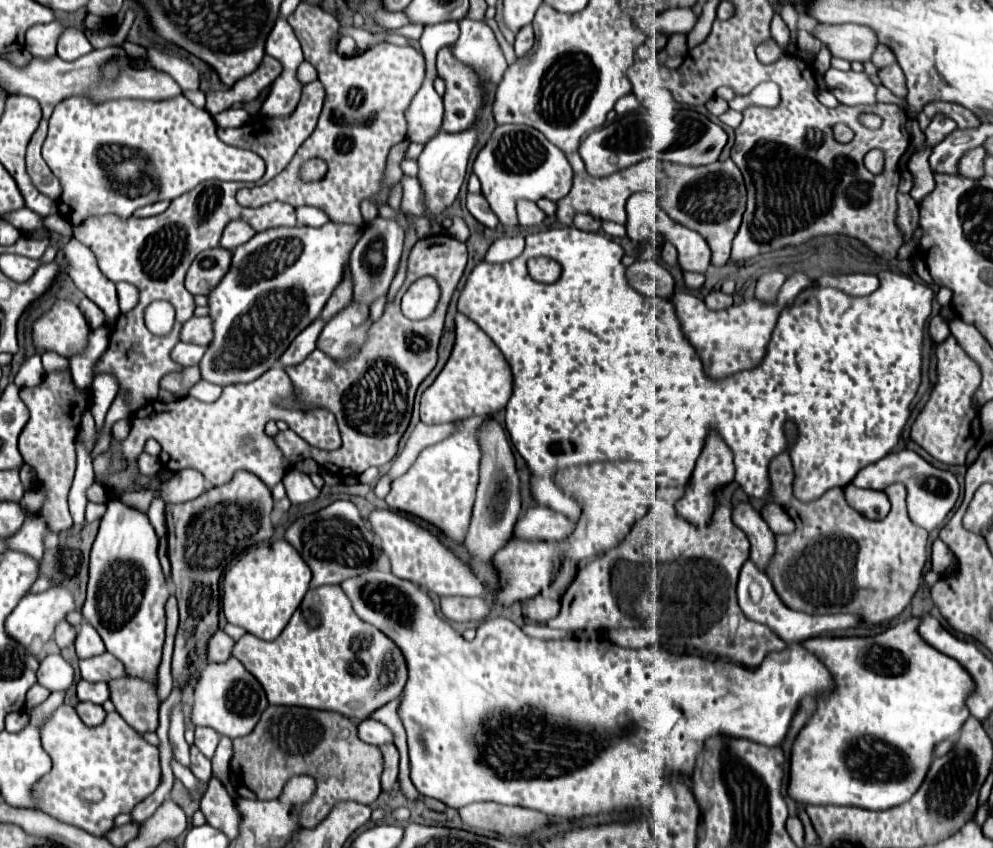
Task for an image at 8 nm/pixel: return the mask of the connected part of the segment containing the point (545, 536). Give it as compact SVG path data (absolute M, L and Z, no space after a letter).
M546 506L528 508L514 524L514 536L526 542L534 540L558 542L570 536L570 532L572 532L570 520L564 514L554 512L552 508Z

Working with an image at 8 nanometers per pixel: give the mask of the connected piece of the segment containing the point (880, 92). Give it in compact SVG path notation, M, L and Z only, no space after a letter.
M876 86L876 100L878 100L878 102L894 102L894 104L906 108L906 100L896 98L896 96L894 96L888 88L884 88L884 86Z

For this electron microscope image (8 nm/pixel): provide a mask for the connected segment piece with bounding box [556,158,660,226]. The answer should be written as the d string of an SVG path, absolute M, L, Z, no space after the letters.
M646 158L630 168L624 168L622 172L612 172L610 176L604 178L594 178L588 176L586 172L574 174L574 184L572 190L568 192L568 196L564 196L562 200L556 202L558 210L556 210L556 220L564 226L570 226L576 214L590 214L594 218L600 220L610 220L610 222L618 222L618 224L626 224L626 200L634 194L634 192L652 192L654 194L654 186L658 186L658 160L654 158Z

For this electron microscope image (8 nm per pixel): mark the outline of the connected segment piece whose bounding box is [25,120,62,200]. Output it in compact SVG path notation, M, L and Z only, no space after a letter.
M42 120L40 122L40 126L38 126L38 130L34 132L34 136L32 136L32 140L30 140L30 144L27 146L26 150L26 169L28 176L32 178L32 184L42 192L42 194L46 194L46 196L50 196L50 198L58 198L60 196L60 184L58 184L58 180L52 176L52 172L46 162L44 162L44 158L40 156L40 148L42 148L42 142L44 142L44 138L46 138L46 128L48 128L48 122L46 120Z

